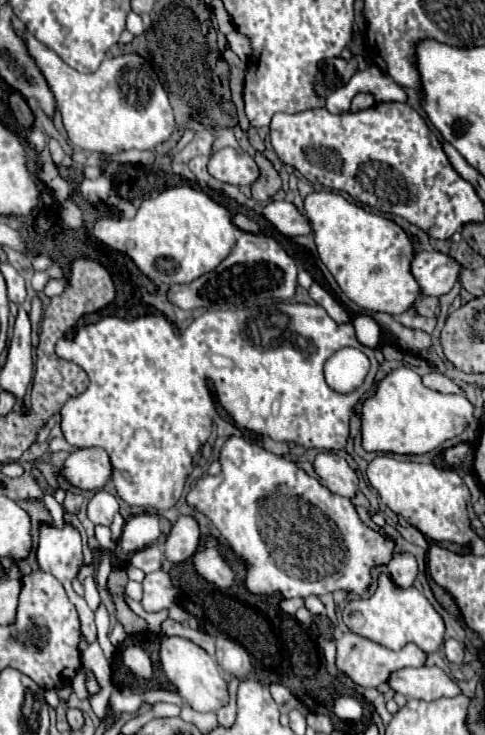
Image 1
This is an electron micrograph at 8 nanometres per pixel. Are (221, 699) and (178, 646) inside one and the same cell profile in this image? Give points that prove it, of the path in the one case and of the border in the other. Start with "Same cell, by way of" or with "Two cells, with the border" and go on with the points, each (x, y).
Same cell, by way of (203, 674)

